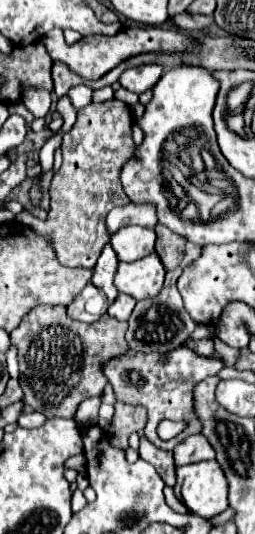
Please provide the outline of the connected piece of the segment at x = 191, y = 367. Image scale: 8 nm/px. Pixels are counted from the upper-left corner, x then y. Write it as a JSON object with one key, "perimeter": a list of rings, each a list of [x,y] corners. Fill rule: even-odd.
{"perimeter":[[[180,345],[168,353],[140,353],[128,349],[124,355],[118,355],[116,359],[110,359],[104,363],[104,375],[108,383],[114,389],[114,397],[120,403],[128,405],[140,405],[148,411],[148,423],[144,427],[144,435],[160,449],[172,451],[182,439],[200,433],[200,419],[196,415],[194,403],[192,403],[192,391],[196,383],[206,379],[208,375],[220,373],[224,367],[224,361],[218,357],[202,357],[196,351]],[[170,419],[170,421],[186,421],[190,427],[186,427],[178,437],[170,441],[162,441],[156,433],[158,423]]]}

